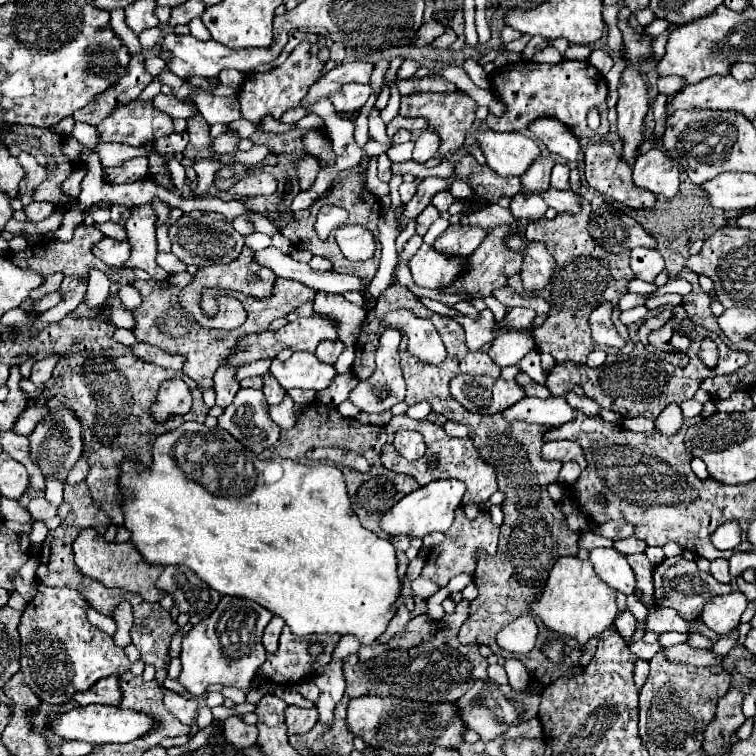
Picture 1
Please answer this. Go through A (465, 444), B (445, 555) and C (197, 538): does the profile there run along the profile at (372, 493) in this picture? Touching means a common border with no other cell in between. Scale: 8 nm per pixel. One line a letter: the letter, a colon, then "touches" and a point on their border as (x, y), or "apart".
A: touches (400, 472)
B: apart
C: touches (358, 518)

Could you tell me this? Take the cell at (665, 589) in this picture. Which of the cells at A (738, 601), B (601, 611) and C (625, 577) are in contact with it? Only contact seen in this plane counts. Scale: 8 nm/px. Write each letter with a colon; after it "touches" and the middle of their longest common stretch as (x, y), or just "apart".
A: touches (710, 598)
B: apart
C: apart

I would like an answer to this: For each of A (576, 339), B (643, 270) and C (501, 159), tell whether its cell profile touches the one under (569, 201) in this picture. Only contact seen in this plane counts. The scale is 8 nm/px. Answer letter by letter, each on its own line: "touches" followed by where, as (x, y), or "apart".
A: touches (572, 212)
B: apart
C: apart

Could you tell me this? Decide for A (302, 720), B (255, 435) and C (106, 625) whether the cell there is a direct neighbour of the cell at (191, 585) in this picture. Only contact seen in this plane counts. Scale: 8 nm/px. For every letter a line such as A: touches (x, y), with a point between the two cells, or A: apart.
A: apart
B: apart
C: apart

